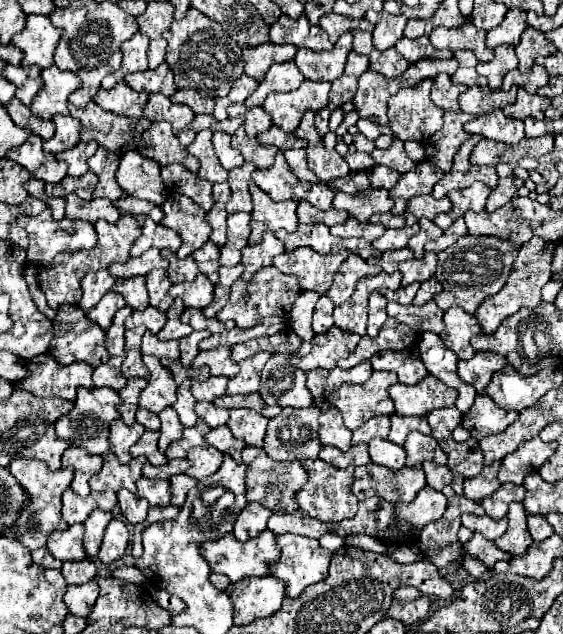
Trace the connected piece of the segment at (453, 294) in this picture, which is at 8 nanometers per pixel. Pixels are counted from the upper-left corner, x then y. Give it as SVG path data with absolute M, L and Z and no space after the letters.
M463 236L461 240L457 240L453 246L437 252L439 256L439 264L437 264L437 272L435 278L441 280L443 290L435 296L435 302L441 310L459 306L469 314L475 314L477 306L497 294L503 286L505 280L511 272L511 264L517 258L519 248L511 242L511 240L501 240L501 238L493 238L493 236Z

